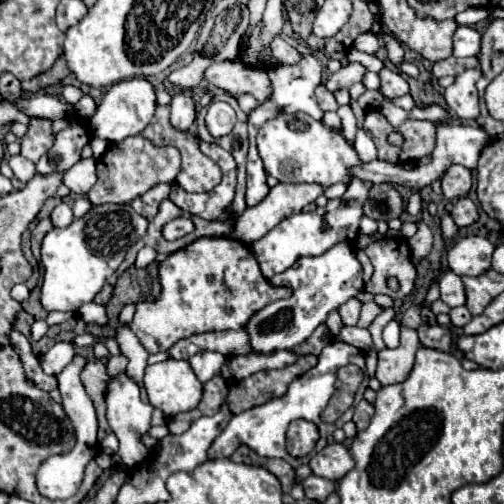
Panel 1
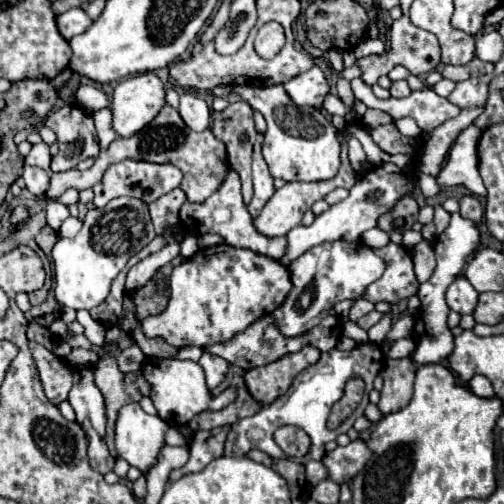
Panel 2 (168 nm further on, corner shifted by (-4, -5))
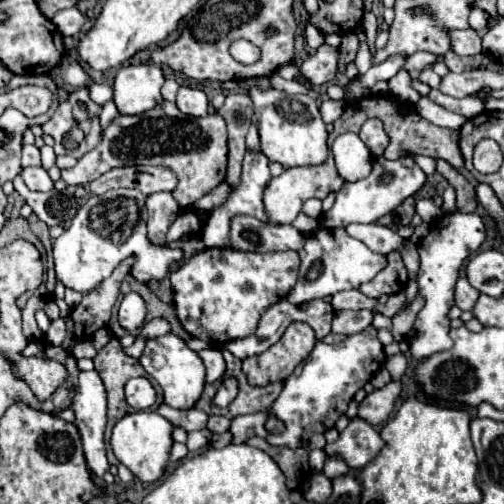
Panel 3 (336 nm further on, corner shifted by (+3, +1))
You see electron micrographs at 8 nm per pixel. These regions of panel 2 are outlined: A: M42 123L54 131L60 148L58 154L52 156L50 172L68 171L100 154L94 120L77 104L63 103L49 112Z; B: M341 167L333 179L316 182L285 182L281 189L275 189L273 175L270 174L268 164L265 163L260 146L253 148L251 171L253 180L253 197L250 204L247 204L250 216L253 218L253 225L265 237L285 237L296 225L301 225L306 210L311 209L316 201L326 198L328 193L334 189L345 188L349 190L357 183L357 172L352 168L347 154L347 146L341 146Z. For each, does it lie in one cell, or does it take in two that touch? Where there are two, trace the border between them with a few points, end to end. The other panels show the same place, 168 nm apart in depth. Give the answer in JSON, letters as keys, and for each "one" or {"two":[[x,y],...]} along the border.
{"A":"one","B":{"two":[[276,189],[261,211],[252,217]]}}

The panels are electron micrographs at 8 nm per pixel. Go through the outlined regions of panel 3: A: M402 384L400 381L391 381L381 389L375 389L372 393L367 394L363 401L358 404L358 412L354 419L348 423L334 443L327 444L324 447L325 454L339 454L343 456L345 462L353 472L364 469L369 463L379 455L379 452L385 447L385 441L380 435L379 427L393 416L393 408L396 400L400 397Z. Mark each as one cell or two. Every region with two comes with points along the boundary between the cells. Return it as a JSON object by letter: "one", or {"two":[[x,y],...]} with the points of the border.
{"A":{"two":[[355,416],[367,422],[378,427]]}}

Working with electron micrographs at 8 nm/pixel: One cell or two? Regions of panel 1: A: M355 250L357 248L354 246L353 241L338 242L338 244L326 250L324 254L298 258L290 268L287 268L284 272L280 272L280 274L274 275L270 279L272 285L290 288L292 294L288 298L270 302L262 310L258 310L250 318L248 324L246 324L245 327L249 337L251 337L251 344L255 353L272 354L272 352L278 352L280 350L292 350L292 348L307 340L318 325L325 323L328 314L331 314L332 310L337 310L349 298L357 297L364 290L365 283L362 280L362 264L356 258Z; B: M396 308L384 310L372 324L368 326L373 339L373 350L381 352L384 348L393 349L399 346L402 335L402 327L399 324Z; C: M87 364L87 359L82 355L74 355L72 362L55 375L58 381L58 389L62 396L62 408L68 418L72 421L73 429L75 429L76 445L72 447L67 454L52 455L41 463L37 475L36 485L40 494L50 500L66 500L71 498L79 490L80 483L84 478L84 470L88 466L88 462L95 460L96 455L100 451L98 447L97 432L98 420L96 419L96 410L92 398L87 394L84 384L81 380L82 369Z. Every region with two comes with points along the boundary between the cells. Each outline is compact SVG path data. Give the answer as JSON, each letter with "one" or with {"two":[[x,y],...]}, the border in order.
{"A":"one","B":{"two":[[396,318],[393,318],[382,329],[382,341],[386,347]]},"C":"one"}

